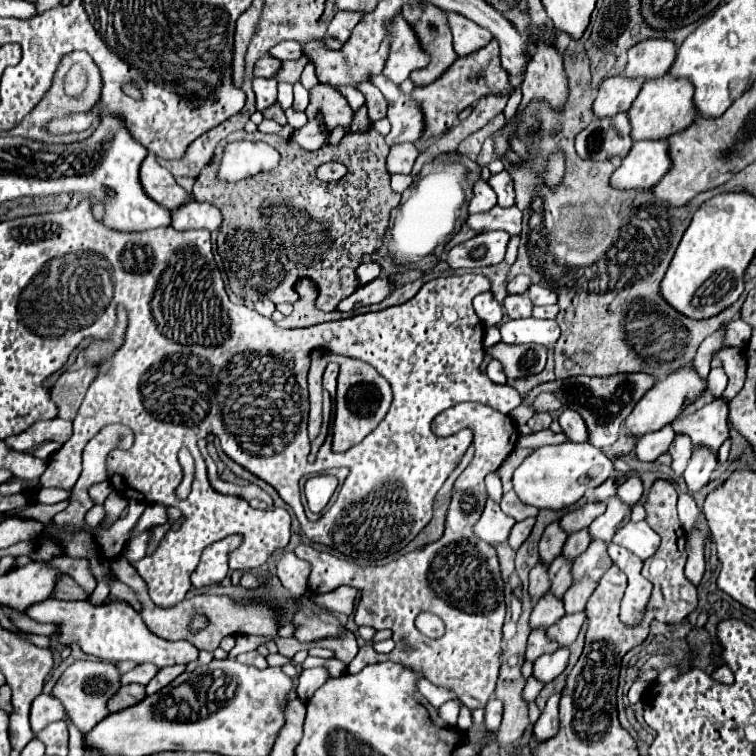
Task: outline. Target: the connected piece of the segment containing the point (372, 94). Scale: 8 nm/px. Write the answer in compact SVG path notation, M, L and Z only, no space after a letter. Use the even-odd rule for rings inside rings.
M370 82L361 83L357 89L365 96L370 120L374 122L378 119L385 118L388 104L380 90Z

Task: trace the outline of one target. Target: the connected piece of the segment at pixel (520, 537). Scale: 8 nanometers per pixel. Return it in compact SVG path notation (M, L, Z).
M528 517L528 519L524 519L524 521L518 521L514 527L512 527L512 531L510 531L510 537L508 537L508 543L510 543L510 547L514 549L514 551L518 551L518 547L526 541L526 537L530 535L530 531L532 531L532 527L534 527L534 517Z

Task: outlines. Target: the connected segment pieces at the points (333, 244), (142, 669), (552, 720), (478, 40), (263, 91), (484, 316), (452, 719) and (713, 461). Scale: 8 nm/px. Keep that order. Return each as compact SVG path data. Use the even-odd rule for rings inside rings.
M370 127L368 133L346 133L338 147L322 145L318 151L304 151L290 141L282 141L276 135L264 135L260 131L246 133L236 131L220 141L216 153L222 155L224 147L232 141L250 139L250 141L266 141L276 151L280 151L282 159L274 171L258 173L254 177L230 183L218 177L220 161L218 157L212 159L210 165L202 169L192 189L196 201L214 203L224 221L218 233L218 253L224 261L224 269L230 281L232 291L242 299L270 299L274 305L278 303L296 303L300 297L296 295L296 281L300 277L308 277L316 283L318 299L316 309L320 311L334 311L342 299L358 289L358 275L356 269L366 255L372 255L380 245L384 245L384 233L390 223L390 211L398 207L400 195L390 189L390 173L386 171L386 157L390 147L386 145L384 137ZM326 161L338 161L348 167L348 173L334 183L324 183L316 177L316 169Z
M142 663L138 667L134 667L132 671L124 673L122 675L122 685L128 685L128 683L140 683L140 685L146 685L154 675L156 675L158 667L152 665L152 663Z
M560 691L550 695L550 699L546 701L546 707L540 715L540 719L534 725L534 735L544 741L548 737L554 737L558 733L558 703L560 703Z
M448 11L446 19L450 21L450 31L454 37L454 51L458 55L474 53L492 41L492 35L484 27L470 21L468 17L462 17L460 13Z
M254 79L254 93L256 93L256 109L264 111L266 107L276 103L278 81L276 79Z
M480 293L474 297L474 311L478 315L478 319L482 321L484 327L492 327L498 325L504 317L502 313L502 305L494 299L492 293Z
M448 701L444 703L438 709L439 716L448 725L454 727L457 724L457 718L459 715L459 702L458 701Z
M698 445L698 449L692 451L692 457L688 461L688 467L684 471L684 479L690 491L698 491L702 485L706 485L712 477L712 473L718 467L718 453L710 447Z

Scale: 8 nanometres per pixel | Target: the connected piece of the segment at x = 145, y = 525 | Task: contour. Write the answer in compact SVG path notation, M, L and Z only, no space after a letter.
M148 505L146 511L142 513L142 517L138 519L138 525L134 527L134 533L130 533L130 539L138 537L138 533L144 533L152 525L160 525L160 523L166 523L166 521L168 521L168 515L166 515L164 505Z

